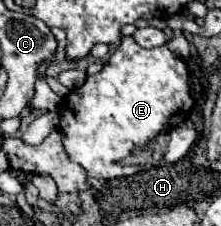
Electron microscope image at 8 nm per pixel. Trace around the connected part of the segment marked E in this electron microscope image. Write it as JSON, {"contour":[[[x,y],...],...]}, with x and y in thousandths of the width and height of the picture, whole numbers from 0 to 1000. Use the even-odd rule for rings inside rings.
{"contour":[[[557,164],[548,199],[529,226],[493,252],[493,270],[466,288],[466,305],[412,341],[394,341],[385,376],[330,394],[294,447],[267,465],[267,509],[276,509],[276,580],[294,588],[285,642],[294,668],[330,712],[348,712],[403,783],[439,792],[520,792],[520,783],[575,783],[647,739],[629,730],[529,730],[557,695],[593,686],[620,642],[647,642],[656,624],[692,615],[729,580],[774,580],[810,535],[846,527],[882,447],[855,403],[855,314],[846,279],[774,235],[747,199],[692,208],[692,217],[647,217],[629,208],[602,164]]]}

